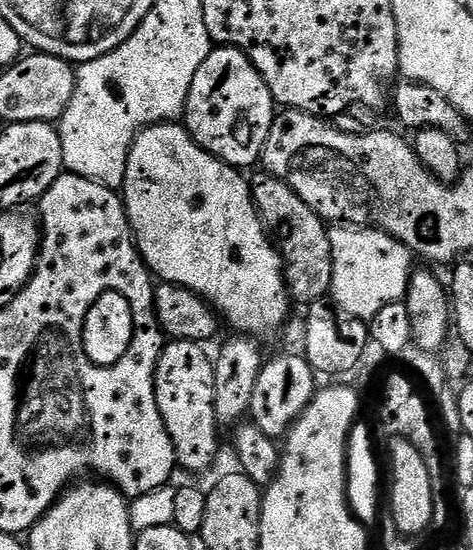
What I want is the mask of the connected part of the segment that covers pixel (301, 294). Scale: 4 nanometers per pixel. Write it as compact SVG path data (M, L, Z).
M259 171L256 177L250 178L250 182L251 196L255 199L264 226L277 238L285 262L290 296L296 302L299 300L303 307L324 300L330 294L333 283L333 251L331 234L323 218L314 213L309 203L305 203L305 199L301 199L301 195L297 195L289 183L277 179L271 173Z

